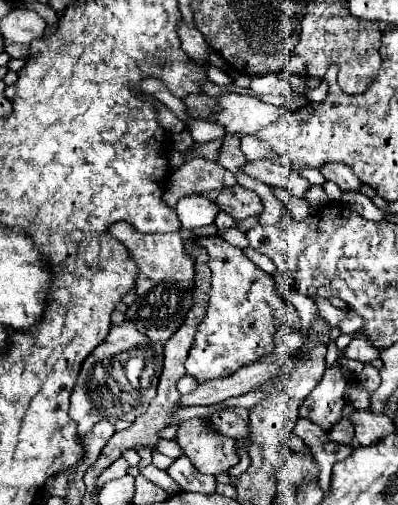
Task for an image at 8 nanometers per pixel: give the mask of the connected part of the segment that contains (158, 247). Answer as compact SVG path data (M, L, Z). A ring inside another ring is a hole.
M115 223L109 233L119 239L127 249L129 249L129 255L135 259L135 263L139 265L139 279L137 279L137 301L129 307L127 311L127 317L135 323L135 327L149 335L153 341L159 341L159 343L165 343L179 327L181 323L185 321L185 315L187 311L193 307L193 257L187 255L185 247L183 247L183 239L177 233L141 233L137 231L131 223Z

